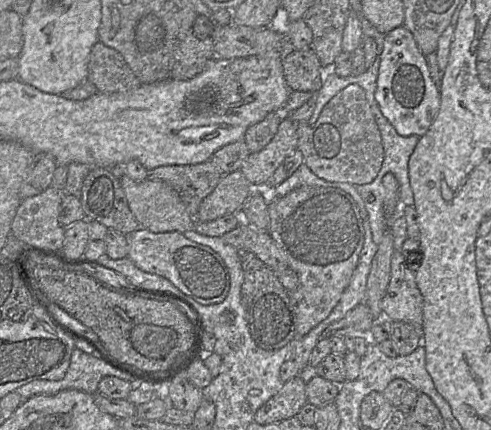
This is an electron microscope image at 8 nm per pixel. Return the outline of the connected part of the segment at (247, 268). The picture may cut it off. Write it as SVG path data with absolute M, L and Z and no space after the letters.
M239 251L244 272L244 281L241 287L242 305L251 337L257 346L264 350L279 350L297 337L290 292L285 290L278 275L252 252Z

